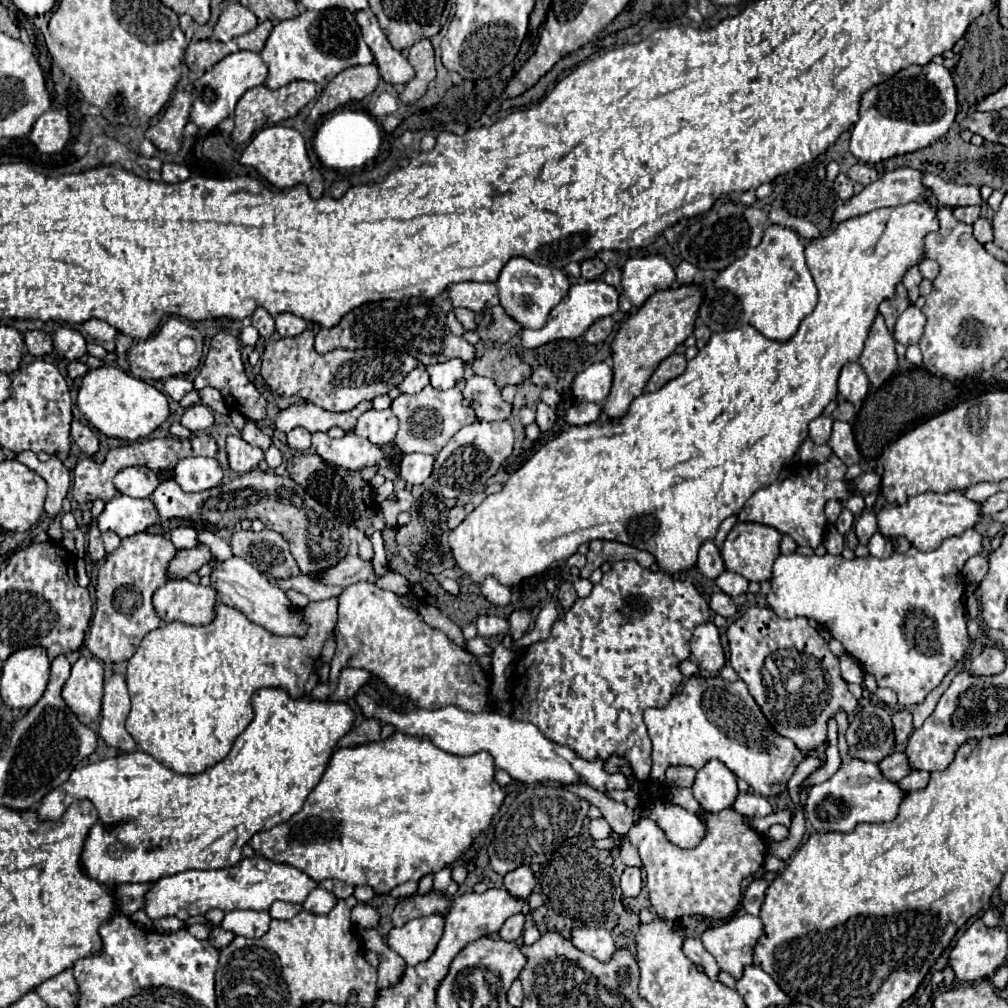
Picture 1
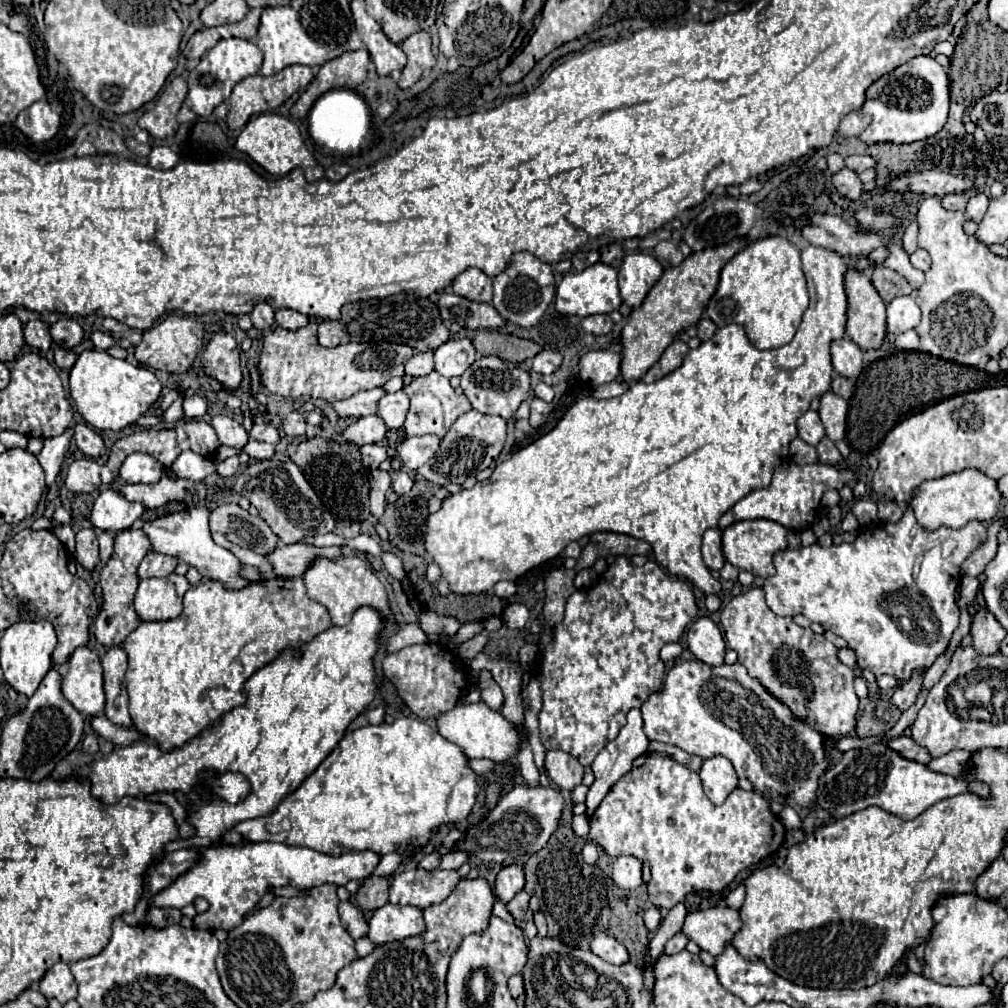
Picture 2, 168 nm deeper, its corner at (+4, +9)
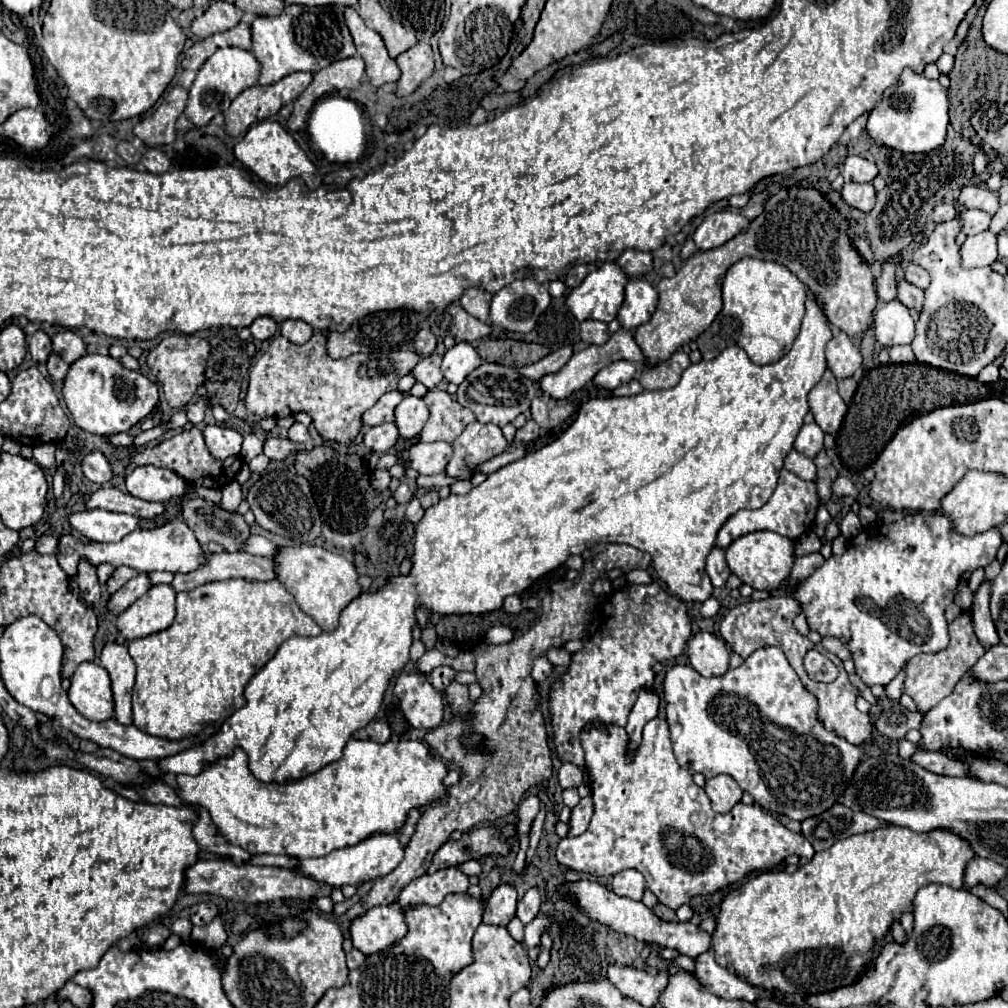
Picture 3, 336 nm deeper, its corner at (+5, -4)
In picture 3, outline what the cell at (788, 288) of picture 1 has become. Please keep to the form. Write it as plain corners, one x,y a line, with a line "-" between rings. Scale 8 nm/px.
743,257
733,263
723,281
723,309
715,317
711,331
727,343
735,343
757,365
779,361
791,349
803,315
807,287
787,267
775,261

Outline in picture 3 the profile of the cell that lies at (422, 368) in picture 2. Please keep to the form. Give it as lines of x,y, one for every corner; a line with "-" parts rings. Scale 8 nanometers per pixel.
431,353
431,355
423,357
411,373
417,377
417,381
421,381
423,385
427,385
427,389
437,387
443,381
441,357
437,353

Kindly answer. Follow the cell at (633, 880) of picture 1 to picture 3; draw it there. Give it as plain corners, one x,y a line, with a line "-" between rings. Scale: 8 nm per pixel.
627,869
627,871
621,871
621,873
617,873
613,877
611,887
613,887
613,891
617,895
639,901
643,897
643,891
645,891
645,879
643,879
643,875
639,871

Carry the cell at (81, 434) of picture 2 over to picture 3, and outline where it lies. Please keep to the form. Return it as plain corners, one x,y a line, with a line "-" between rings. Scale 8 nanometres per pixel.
101,451
87,453
85,459
83,459
83,463
81,463
81,467
83,467
85,477
89,481
93,481
93,483
103,485
103,483
111,481
111,465
107,463
107,459
103,457

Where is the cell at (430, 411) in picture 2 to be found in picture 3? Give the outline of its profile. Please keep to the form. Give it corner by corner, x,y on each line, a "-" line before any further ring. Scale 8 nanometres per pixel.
431,389
423,399
431,413
419,435
419,439
425,443
431,441
453,443
463,433
463,429
471,421
475,421
475,415
467,407
451,399
451,395
445,389

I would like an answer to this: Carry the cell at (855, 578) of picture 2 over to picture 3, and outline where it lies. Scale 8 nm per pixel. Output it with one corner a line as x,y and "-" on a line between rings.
911,513
891,525
865,527
857,537
851,539
843,555
833,555
827,559
811,577
797,585
795,593
785,591
785,581
771,595
791,595
799,599
811,629
819,631
821,637
835,635
847,645
847,649
853,653
857,675
865,685
887,685
911,657
947,647
949,635
943,611
953,601
959,579
967,571
987,567
995,559
1001,543
1003,539
997,527
967,537
953,529
953,521
947,515

